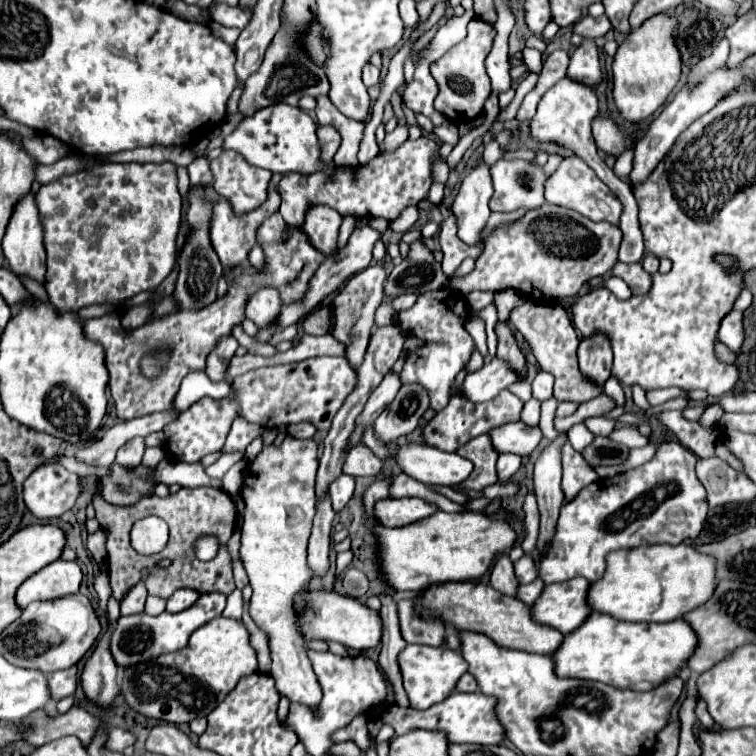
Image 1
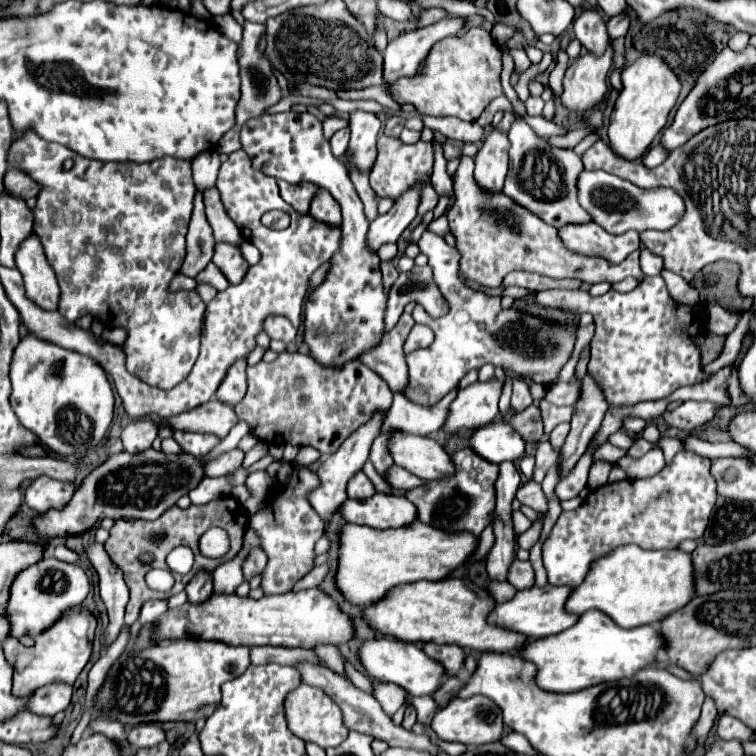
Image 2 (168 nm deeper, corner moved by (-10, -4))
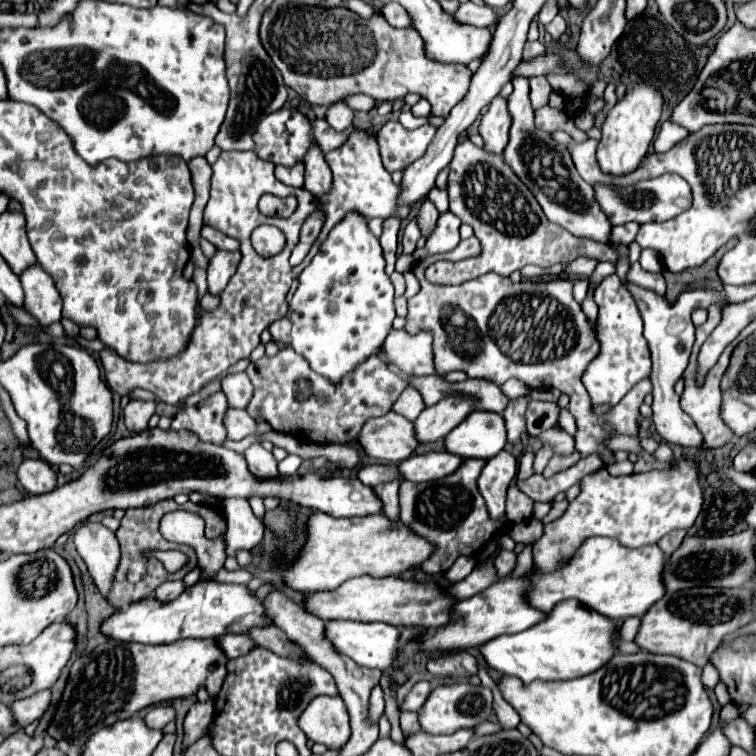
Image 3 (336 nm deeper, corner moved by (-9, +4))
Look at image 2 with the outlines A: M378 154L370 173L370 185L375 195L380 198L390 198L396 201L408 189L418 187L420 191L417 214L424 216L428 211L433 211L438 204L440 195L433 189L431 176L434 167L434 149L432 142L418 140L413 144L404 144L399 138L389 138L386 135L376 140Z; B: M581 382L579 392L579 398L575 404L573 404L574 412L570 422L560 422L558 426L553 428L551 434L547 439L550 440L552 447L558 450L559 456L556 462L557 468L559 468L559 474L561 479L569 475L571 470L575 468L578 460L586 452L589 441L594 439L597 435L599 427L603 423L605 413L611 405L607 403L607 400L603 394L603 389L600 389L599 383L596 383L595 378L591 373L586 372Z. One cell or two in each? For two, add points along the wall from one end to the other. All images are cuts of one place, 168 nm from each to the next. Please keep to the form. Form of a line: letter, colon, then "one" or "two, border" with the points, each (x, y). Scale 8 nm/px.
A: one
B: two, border (570, 422), (569, 430), (559, 450)

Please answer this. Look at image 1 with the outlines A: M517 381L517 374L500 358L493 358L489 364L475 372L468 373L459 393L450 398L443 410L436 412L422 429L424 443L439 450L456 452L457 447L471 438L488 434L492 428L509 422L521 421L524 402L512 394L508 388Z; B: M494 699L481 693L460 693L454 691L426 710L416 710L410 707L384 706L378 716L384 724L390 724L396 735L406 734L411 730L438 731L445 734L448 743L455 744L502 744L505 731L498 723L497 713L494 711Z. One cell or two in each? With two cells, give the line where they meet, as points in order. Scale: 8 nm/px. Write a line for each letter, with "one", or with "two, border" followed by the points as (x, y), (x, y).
A: two, border (507, 389), (499, 391), (486, 402), (481, 403), (468, 402), (458, 394)
B: one

